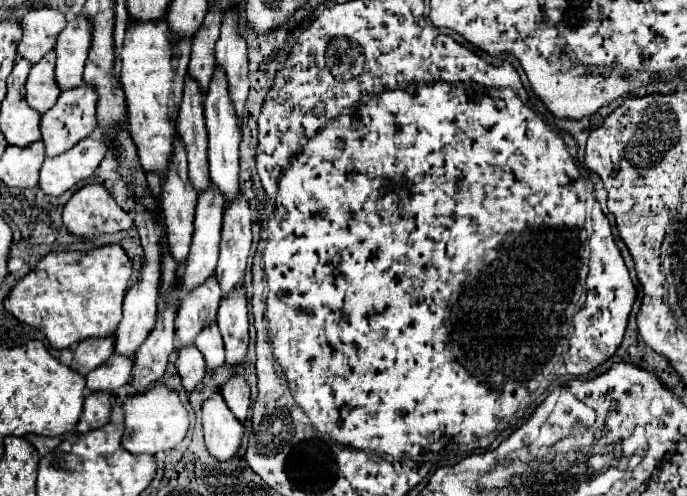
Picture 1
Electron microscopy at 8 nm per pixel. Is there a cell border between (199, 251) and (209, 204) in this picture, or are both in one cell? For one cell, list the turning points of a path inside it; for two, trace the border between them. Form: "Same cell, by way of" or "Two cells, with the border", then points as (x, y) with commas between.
Same cell, by way of (204, 225)

